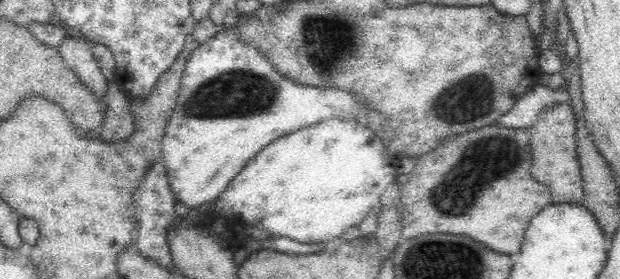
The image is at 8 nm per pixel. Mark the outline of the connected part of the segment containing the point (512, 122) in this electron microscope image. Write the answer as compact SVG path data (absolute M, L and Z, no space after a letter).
M565 82L557 89L537 83L523 94L504 116L490 125L508 129L530 129L537 121L542 109L569 103L570 95Z

